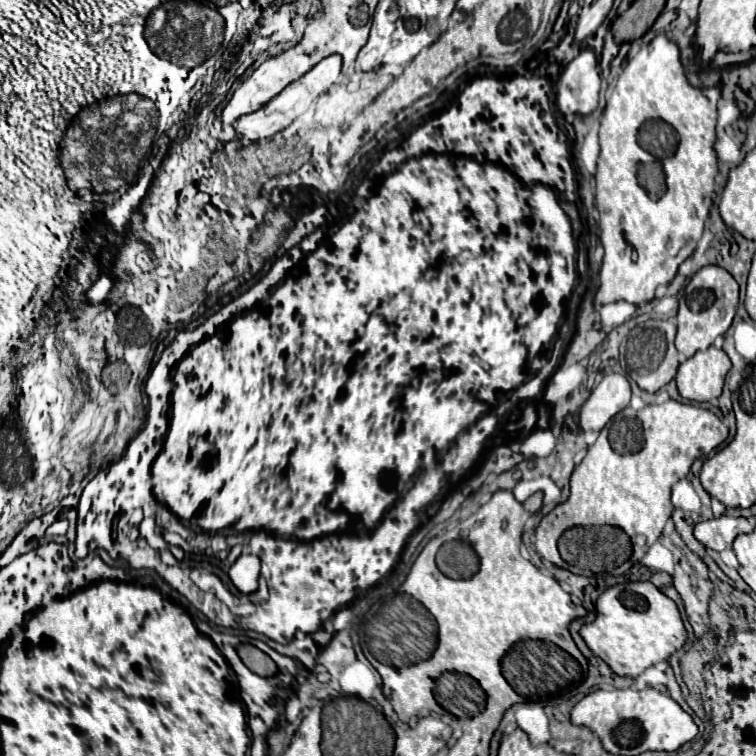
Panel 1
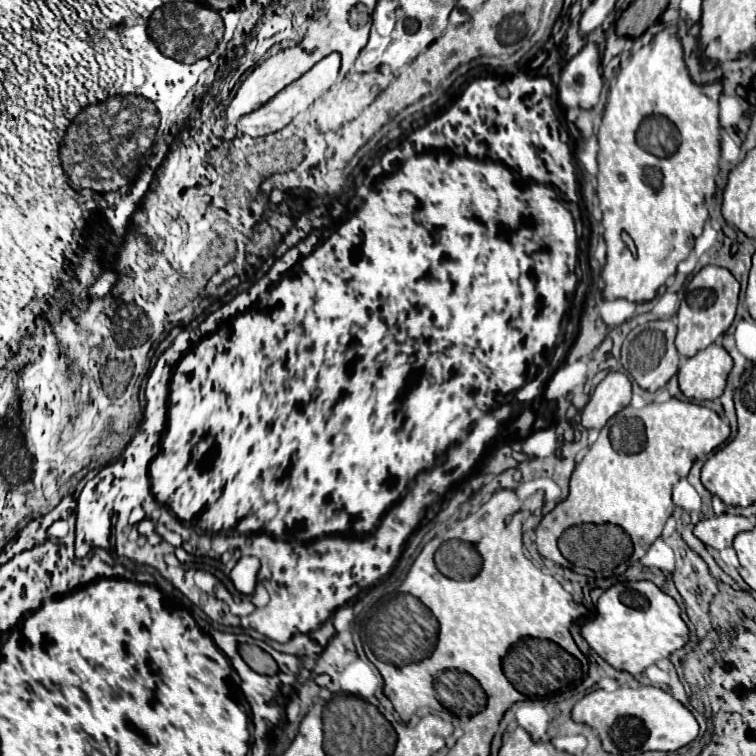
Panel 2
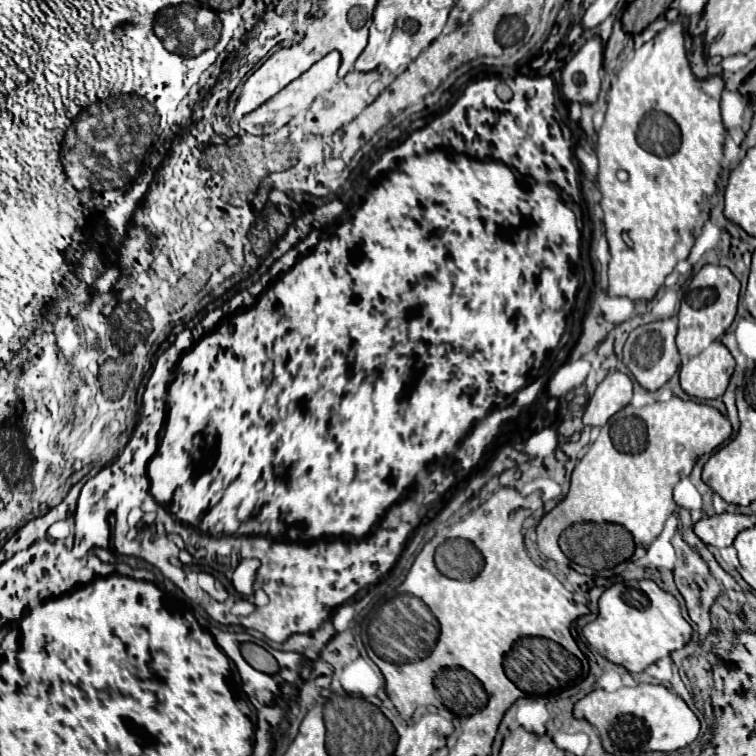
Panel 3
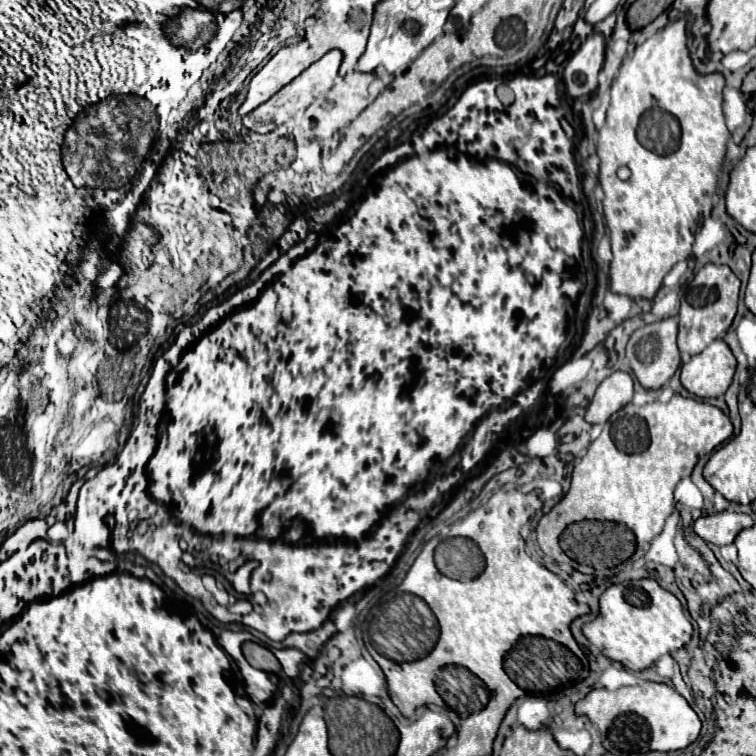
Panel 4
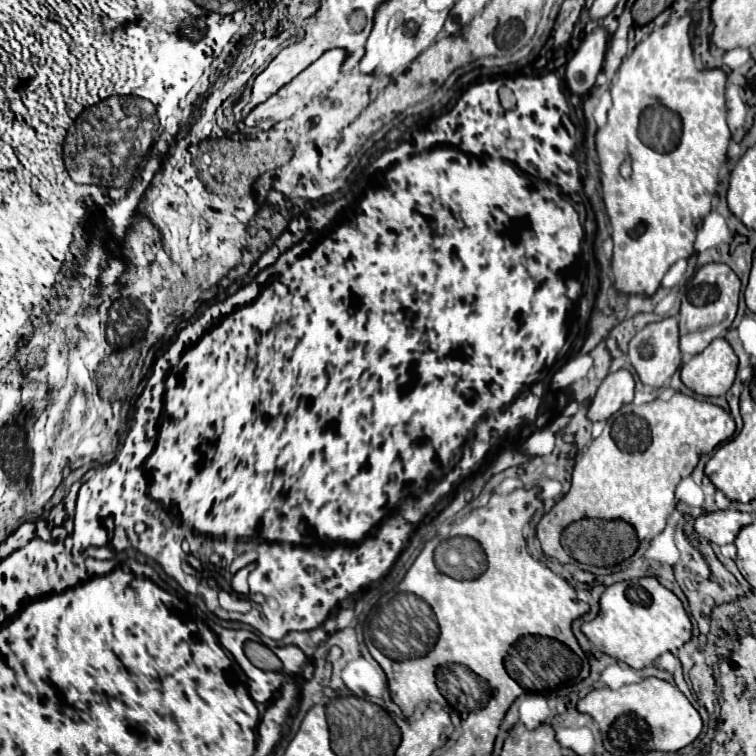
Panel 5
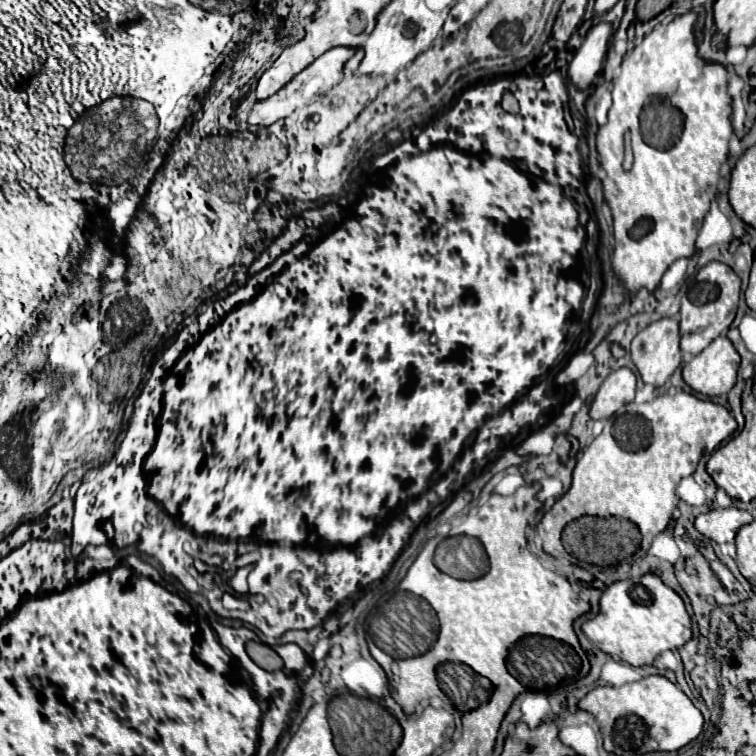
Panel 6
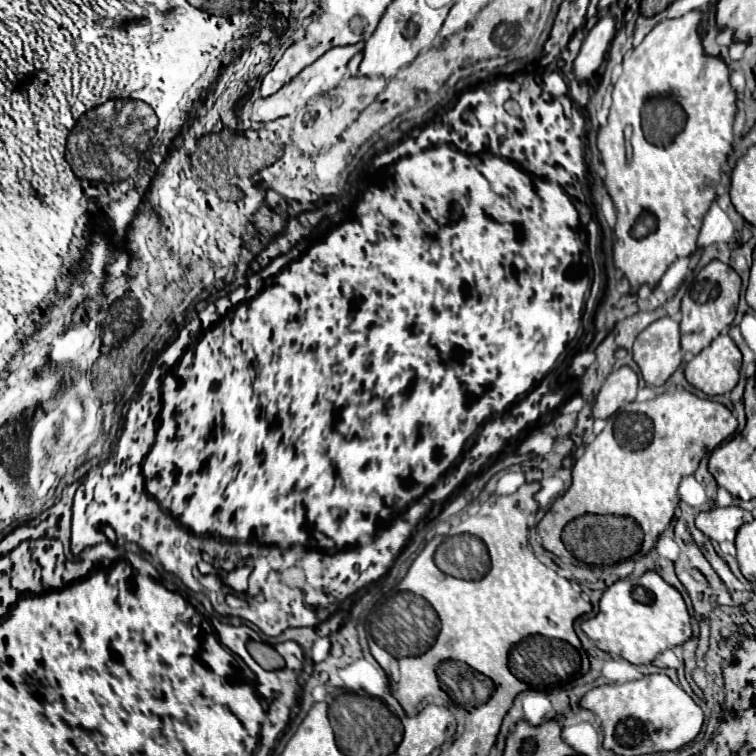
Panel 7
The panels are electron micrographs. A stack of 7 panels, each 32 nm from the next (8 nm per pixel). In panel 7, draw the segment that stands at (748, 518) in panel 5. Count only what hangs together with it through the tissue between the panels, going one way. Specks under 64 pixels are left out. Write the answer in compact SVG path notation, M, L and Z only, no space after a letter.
M726 506L726 508L710 508L708 512L700 512L696 516L696 526L716 542L734 540L738 528L746 522L752 522L752 514L740 506Z

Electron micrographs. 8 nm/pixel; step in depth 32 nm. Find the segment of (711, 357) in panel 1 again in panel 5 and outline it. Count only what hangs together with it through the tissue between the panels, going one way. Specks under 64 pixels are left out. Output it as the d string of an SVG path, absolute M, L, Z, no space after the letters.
M716 338L708 348L682 366L682 382L696 394L722 396L736 378L738 356L726 338Z

